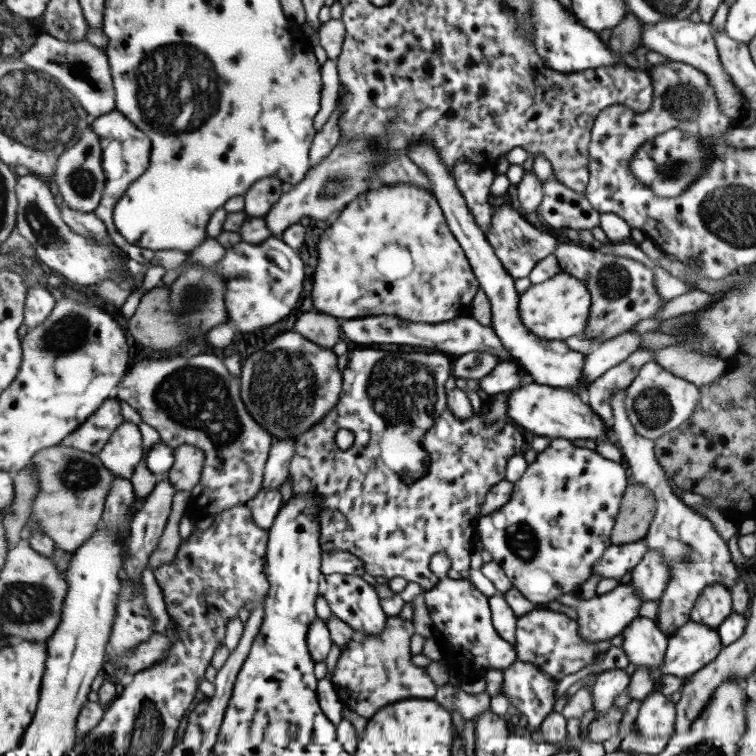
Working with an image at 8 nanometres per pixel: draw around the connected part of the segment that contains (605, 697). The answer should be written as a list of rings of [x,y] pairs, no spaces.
[[[605,670],[598,674],[594,684],[594,709],[606,713],[616,702],[617,697],[627,690],[631,675],[624,670]]]

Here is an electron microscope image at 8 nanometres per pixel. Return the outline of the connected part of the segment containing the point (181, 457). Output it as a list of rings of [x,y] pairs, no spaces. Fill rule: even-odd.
[[[193,445],[179,446],[174,450],[175,465],[168,472],[169,483],[177,491],[192,492],[201,481],[207,462],[205,451]]]

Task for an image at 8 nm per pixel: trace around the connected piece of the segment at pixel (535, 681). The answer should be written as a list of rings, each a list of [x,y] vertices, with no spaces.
[[[518,660],[509,669],[504,670],[504,694],[508,696],[510,704],[515,706],[524,722],[529,725],[529,730],[535,733],[540,730],[542,722],[553,712],[555,708],[555,692],[557,692],[557,681],[547,676],[534,664]]]

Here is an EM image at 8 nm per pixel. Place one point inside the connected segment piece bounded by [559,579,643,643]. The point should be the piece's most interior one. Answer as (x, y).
(606, 616)

